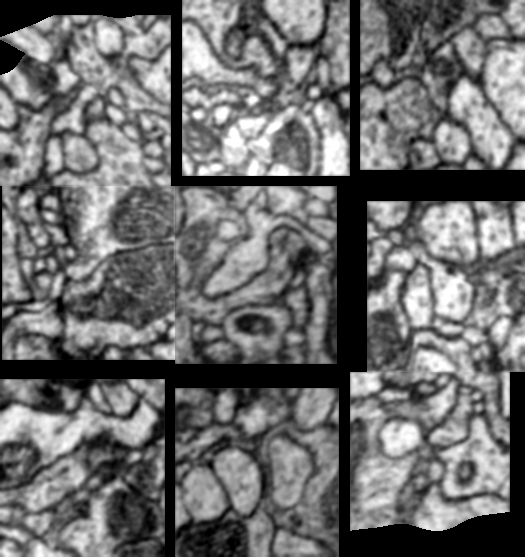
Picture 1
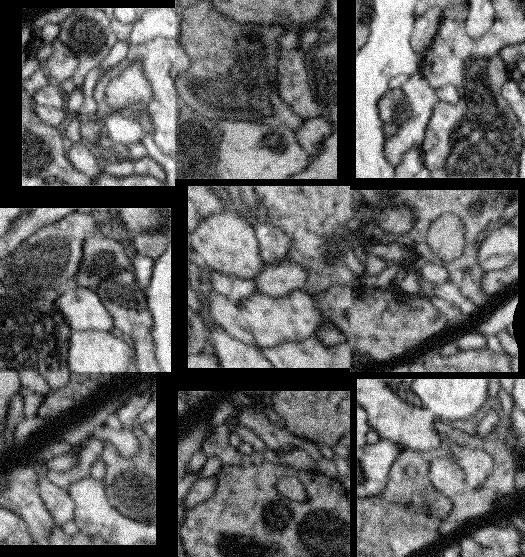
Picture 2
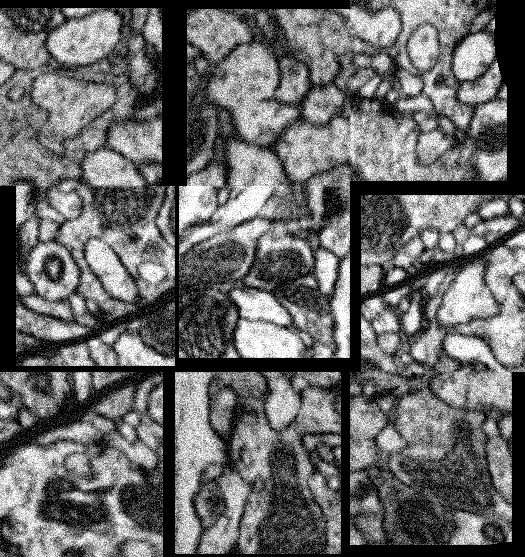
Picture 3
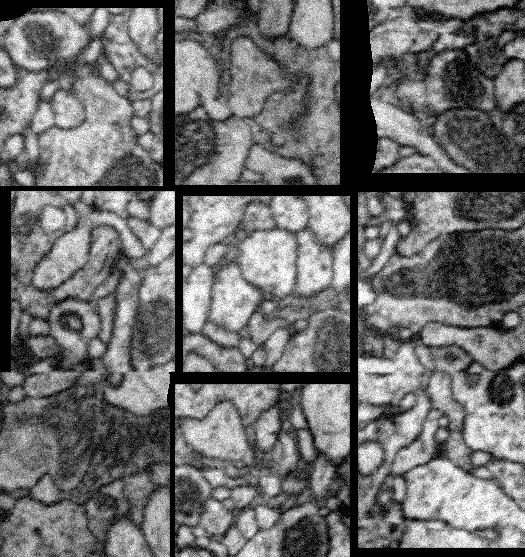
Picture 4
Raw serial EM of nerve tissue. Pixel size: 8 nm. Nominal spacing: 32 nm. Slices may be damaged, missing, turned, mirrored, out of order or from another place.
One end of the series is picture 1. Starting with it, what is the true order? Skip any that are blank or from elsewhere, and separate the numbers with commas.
1, 4, 3, 2

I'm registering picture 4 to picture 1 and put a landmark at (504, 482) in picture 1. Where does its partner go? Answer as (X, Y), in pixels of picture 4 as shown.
(458, 512)

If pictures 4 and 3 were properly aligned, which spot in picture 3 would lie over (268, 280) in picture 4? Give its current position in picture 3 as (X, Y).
(231, 74)

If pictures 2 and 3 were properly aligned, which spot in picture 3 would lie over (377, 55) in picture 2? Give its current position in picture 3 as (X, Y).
(180, 445)

